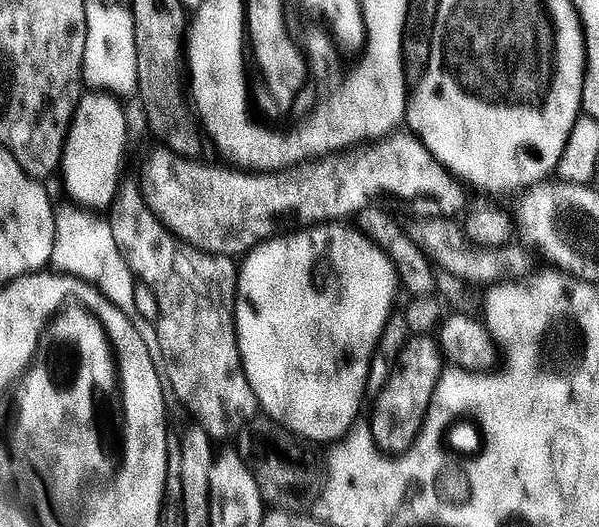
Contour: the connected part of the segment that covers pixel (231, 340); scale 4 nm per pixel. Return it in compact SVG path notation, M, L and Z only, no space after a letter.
M125 182L121 186L120 194L110 208L110 222L114 241L118 241L118 249L122 249L130 269L143 286L145 283L152 290L152 295L156 298L156 307L160 310L160 319L155 320L156 332L160 353L164 358L162 367L166 372L171 394L173 391L194 414L200 415L199 426L206 429L213 441L234 438L258 415L256 394L246 377L240 342L236 336L237 260L226 255L211 255L182 242L148 208L139 182Z

